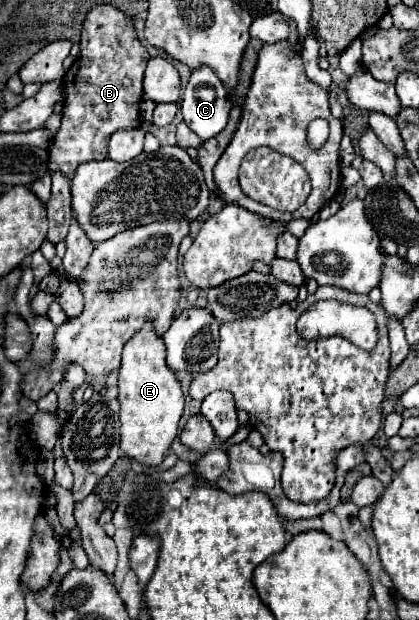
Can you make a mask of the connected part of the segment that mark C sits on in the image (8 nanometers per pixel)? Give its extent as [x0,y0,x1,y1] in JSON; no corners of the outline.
[180,69,230,141]

